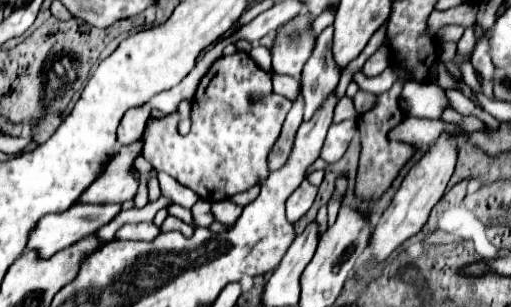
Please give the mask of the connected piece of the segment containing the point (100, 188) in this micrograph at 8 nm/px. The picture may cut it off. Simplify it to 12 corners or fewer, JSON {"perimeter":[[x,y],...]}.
{"perimeter":[[139,141],[123,145],[77,203],[123,203],[137,193]]}

